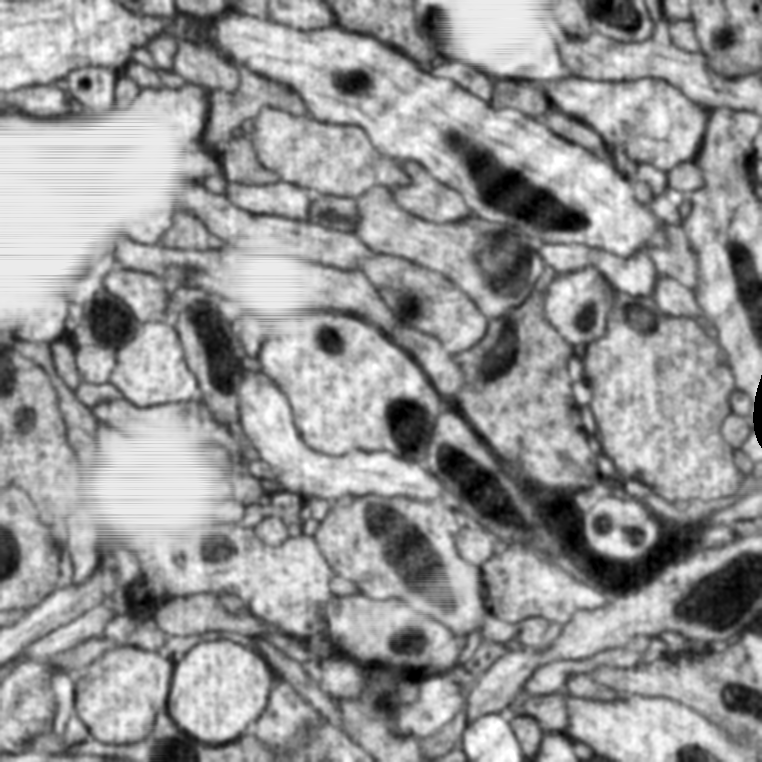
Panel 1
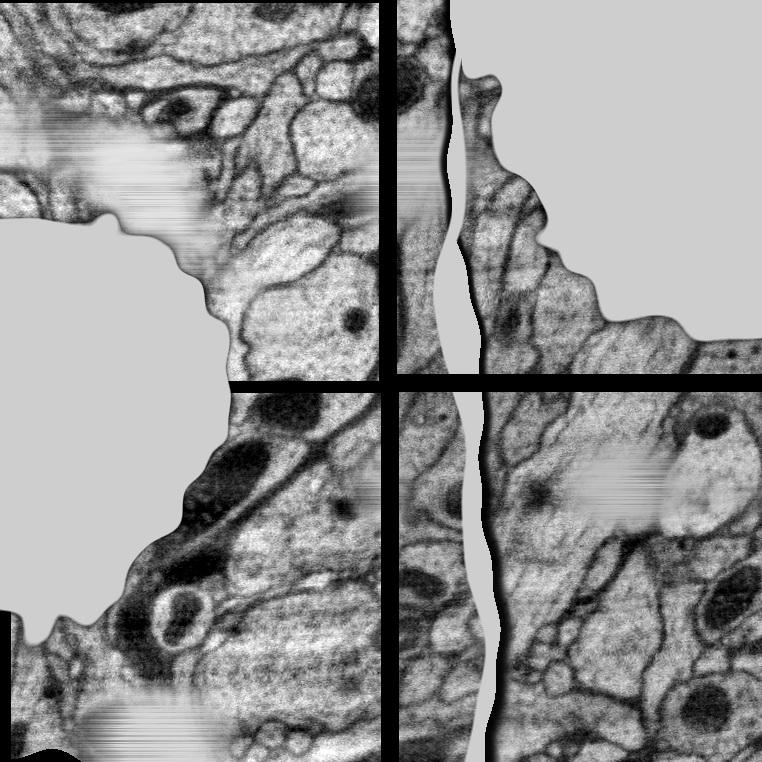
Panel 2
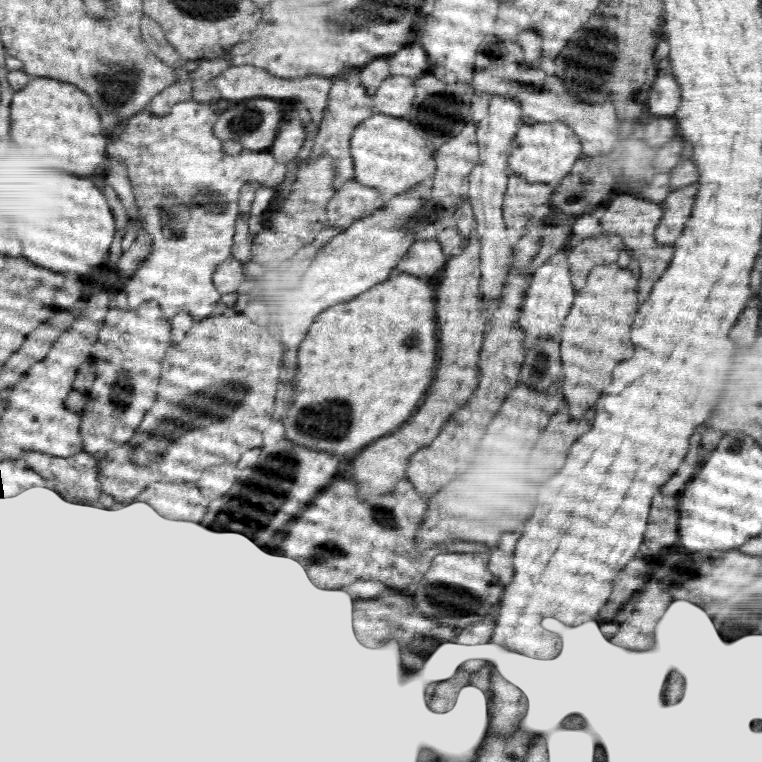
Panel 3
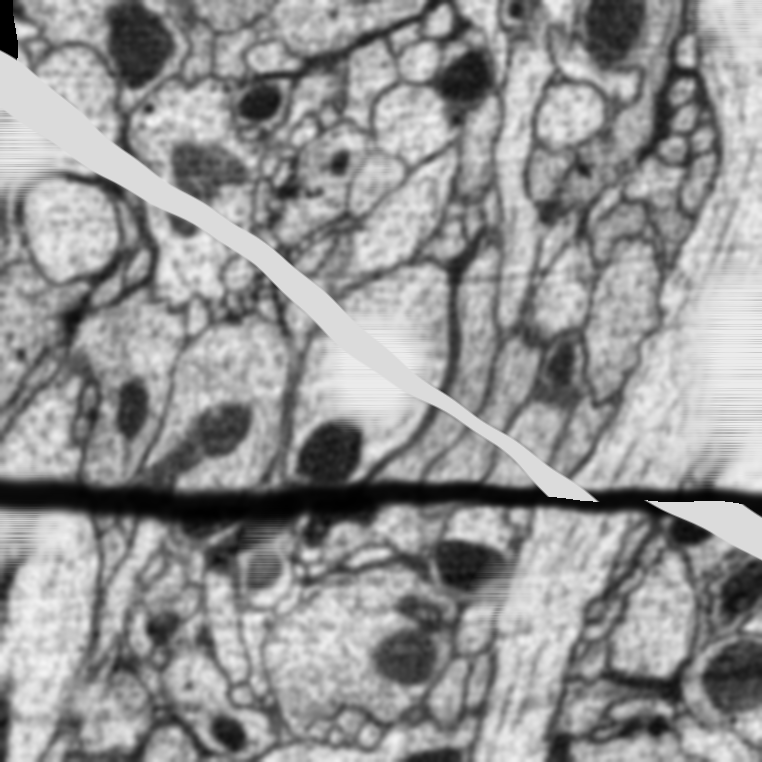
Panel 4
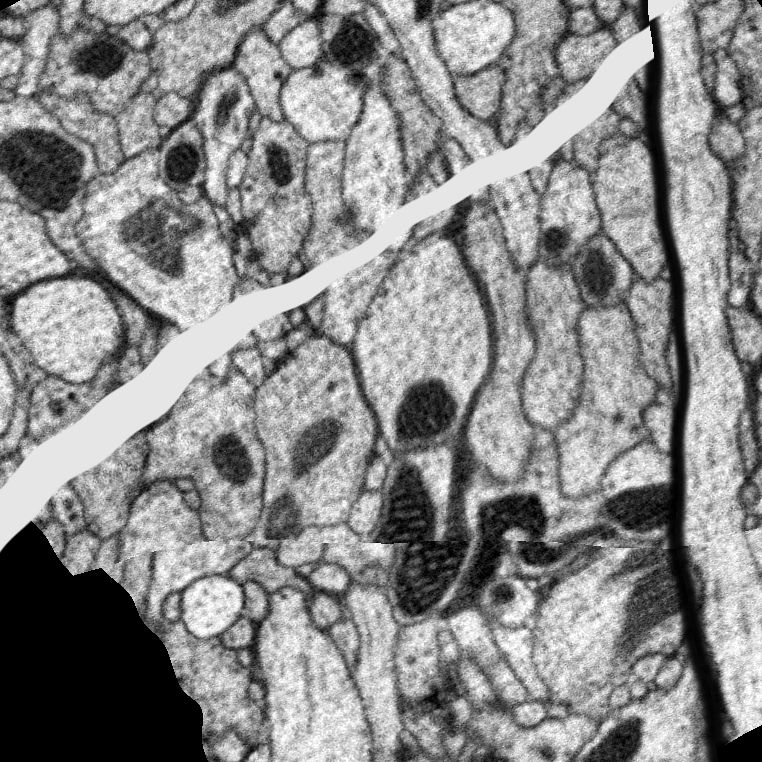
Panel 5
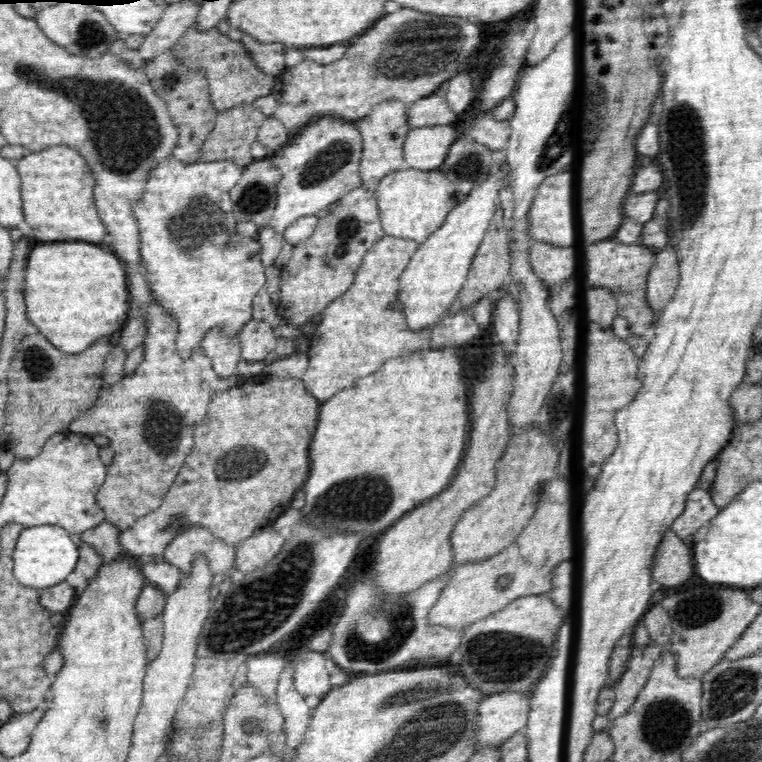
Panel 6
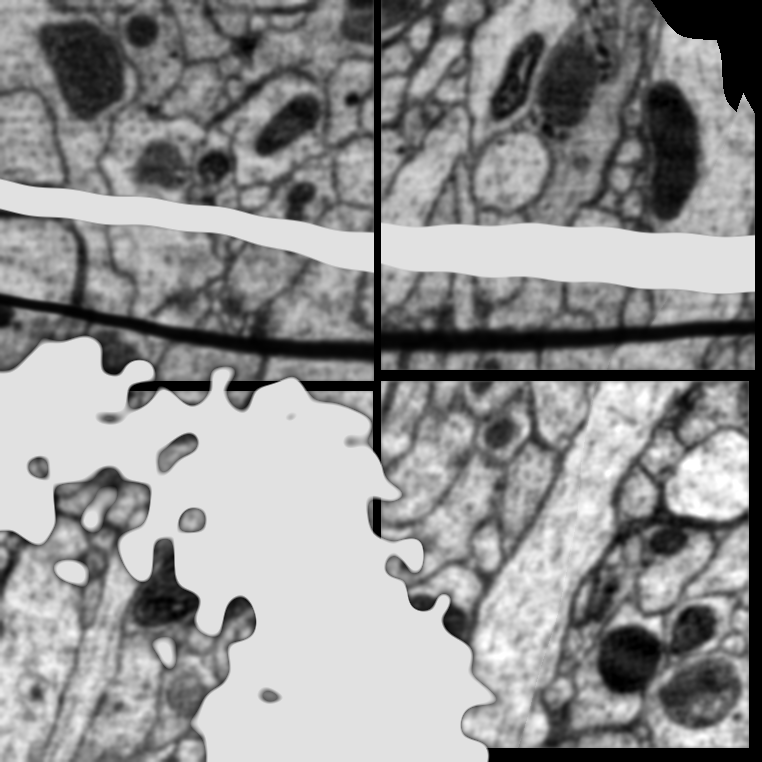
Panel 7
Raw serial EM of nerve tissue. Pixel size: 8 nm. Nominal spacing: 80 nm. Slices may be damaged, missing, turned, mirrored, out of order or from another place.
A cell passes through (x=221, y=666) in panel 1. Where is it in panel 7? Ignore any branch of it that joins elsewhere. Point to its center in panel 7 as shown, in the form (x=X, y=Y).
(x=30, y=266)

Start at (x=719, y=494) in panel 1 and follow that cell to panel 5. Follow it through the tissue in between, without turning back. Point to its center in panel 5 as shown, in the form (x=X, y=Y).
(x=637, y=600)

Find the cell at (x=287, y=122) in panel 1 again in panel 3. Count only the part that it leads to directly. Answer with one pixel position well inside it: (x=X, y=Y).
(x=595, y=335)

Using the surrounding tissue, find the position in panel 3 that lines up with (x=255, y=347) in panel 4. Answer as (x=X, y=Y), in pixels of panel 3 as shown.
(x=244, y=343)

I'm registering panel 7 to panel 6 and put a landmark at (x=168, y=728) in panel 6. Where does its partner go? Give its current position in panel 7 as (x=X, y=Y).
(x=98, y=700)

